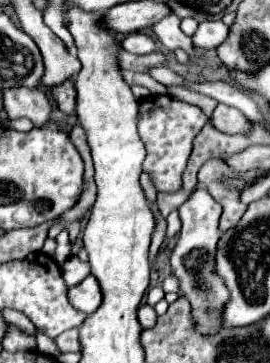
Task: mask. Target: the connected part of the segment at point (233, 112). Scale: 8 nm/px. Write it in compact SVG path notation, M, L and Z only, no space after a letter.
M218 104L212 116L212 122L216 130L226 134L248 134L252 130L252 122L236 108L230 108L226 104Z

